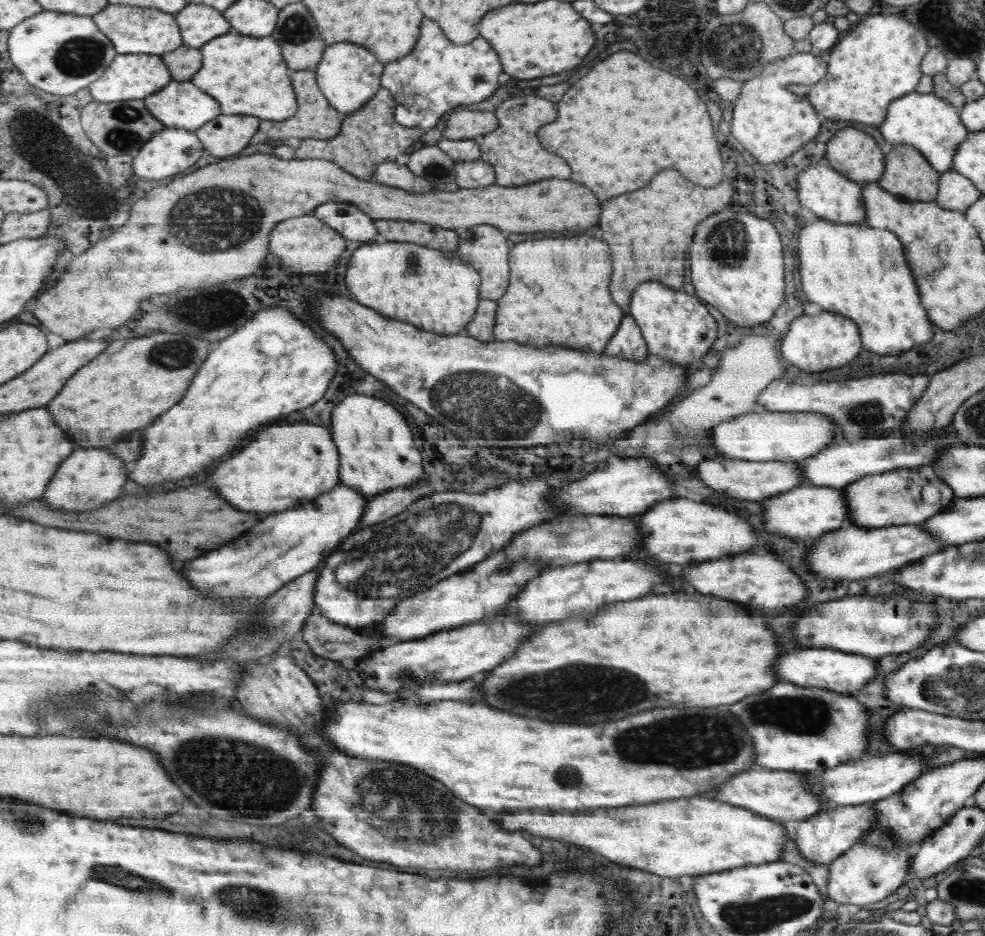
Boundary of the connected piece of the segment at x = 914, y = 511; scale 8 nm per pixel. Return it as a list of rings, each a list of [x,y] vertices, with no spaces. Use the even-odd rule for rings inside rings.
[[[926,464],[923,467],[898,468],[894,471],[868,475],[848,484],[844,487],[846,490],[841,490],[847,497],[850,524],[870,526],[868,529],[898,527],[902,524],[918,525],[938,515],[956,496],[950,490],[951,485],[932,474],[932,470],[934,469],[931,465]],[[934,488],[938,490],[936,496],[934,492],[926,492]]]

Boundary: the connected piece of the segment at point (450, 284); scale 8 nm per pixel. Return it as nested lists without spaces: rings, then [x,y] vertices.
[[[398,242],[360,246],[346,272],[346,286],[360,304],[440,334],[455,335],[466,328],[480,302],[478,284],[478,272],[464,262],[444,258],[432,248]]]

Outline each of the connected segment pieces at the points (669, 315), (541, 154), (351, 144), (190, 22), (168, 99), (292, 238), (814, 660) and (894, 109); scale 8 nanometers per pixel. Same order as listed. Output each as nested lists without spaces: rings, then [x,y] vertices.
[[[644,282],[636,287],[630,304],[630,316],[643,331],[649,354],[662,356],[673,364],[692,365],[698,362],[716,340],[716,320],[706,308],[684,290],[670,290],[663,282]]]
[[[538,96],[510,98],[496,108],[496,116],[500,116],[496,130],[477,139],[481,152],[480,159],[495,167],[495,184],[503,187],[520,187],[538,183],[544,178],[570,176],[570,166],[560,156],[546,152],[536,136],[538,128],[554,122],[558,116],[556,106],[550,100],[544,100]]]
[[[383,86],[375,94],[374,98],[370,99],[363,105],[358,112],[353,112],[344,116],[342,130],[334,138],[326,140],[316,139],[301,139],[300,147],[295,150],[295,158],[298,160],[304,159],[324,159],[330,160],[334,164],[339,165],[346,172],[352,173],[359,177],[360,180],[373,181],[377,164],[385,160],[395,161],[400,154],[404,154],[414,142],[422,136],[426,131],[420,130],[418,127],[405,127],[395,120],[396,101],[394,94]]]
[[[190,3],[177,14],[188,46],[202,48],[220,36],[234,31],[231,20],[220,9],[207,4]]]
[[[172,81],[166,88],[147,98],[147,107],[154,116],[157,116],[170,128],[187,128],[188,130],[200,130],[206,124],[216,120],[222,114],[220,102],[210,96],[211,93],[204,92],[199,85],[193,81]]]
[[[312,214],[284,219],[284,224],[280,224],[276,232],[272,232],[272,254],[280,260],[284,268],[292,272],[328,272],[339,262],[338,258],[342,258],[340,254],[344,252],[344,248],[344,237]]]
[[[806,648],[780,656],[780,660],[776,660],[776,676],[780,676],[780,682],[800,684],[804,688],[814,686],[814,688],[849,694],[864,688],[876,676],[876,664],[872,658],[846,654],[830,648]]]
[[[914,91],[896,99],[888,107],[887,118],[879,129],[886,142],[909,144],[918,149],[941,174],[952,170],[956,151],[968,136],[968,128],[962,124],[955,105],[933,92],[920,94]]]

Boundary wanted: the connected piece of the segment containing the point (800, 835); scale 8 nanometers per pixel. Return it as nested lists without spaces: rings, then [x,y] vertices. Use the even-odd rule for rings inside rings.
[[[862,804],[859,807],[826,809],[811,816],[810,819],[799,821],[792,840],[805,859],[818,864],[829,865],[860,842],[871,828],[873,829],[876,817],[877,814],[872,808],[868,808],[867,804]]]

